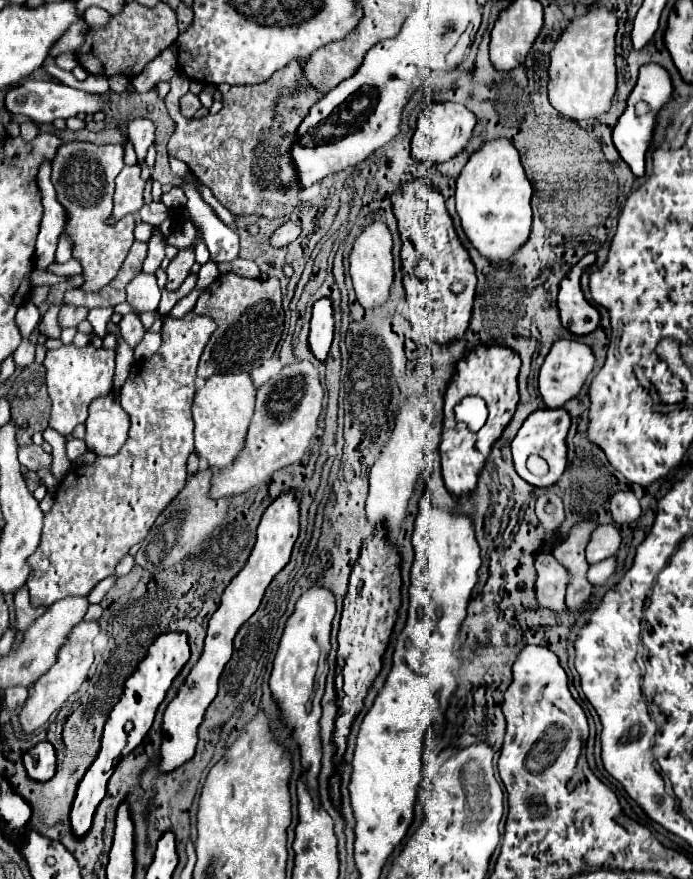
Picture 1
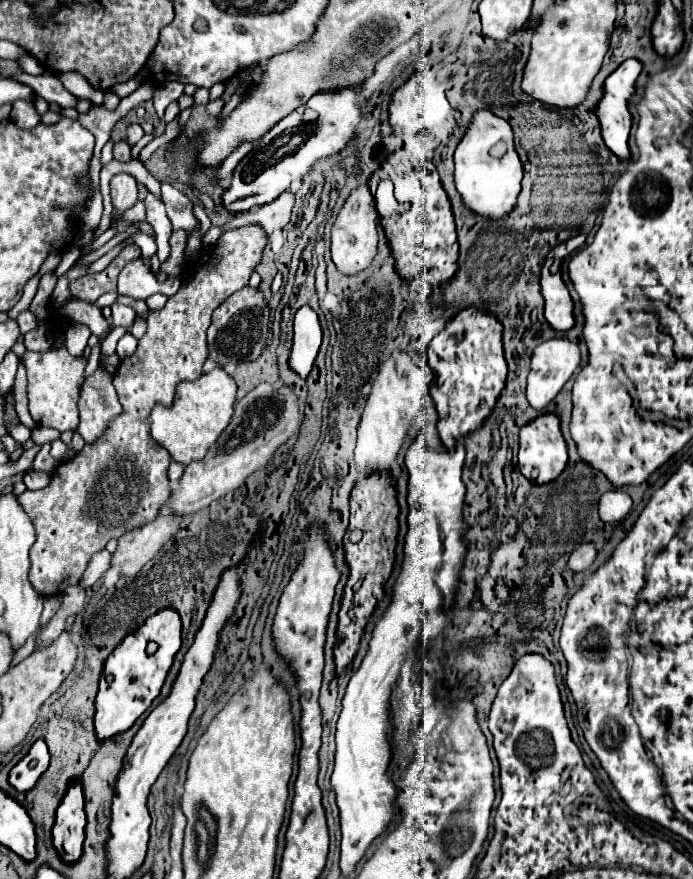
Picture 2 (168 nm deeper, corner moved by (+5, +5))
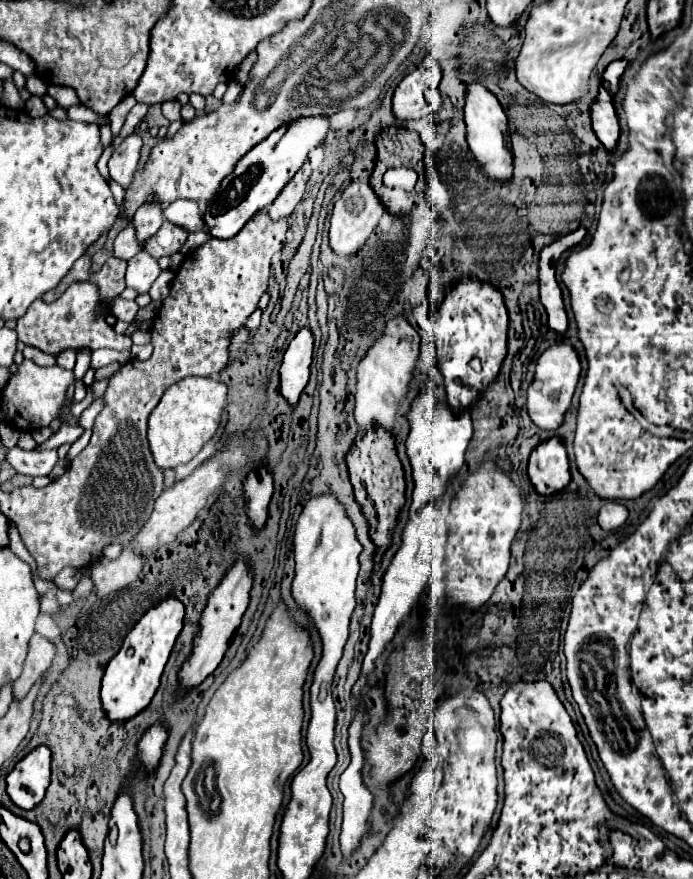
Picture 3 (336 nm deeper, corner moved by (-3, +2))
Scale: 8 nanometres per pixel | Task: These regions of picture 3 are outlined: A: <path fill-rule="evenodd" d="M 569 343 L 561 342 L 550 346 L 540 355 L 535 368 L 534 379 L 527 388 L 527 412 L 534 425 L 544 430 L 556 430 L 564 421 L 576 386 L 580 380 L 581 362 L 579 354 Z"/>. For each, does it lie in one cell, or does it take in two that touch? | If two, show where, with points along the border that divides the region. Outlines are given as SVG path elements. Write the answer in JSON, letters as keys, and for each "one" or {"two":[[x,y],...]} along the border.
{"A":"one"}

